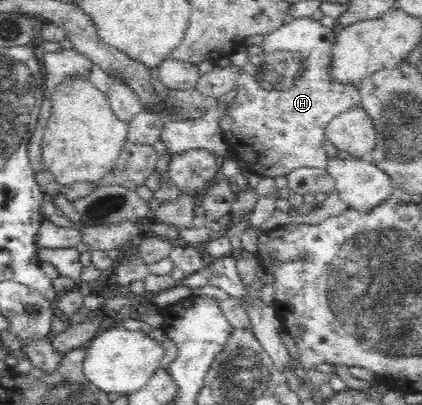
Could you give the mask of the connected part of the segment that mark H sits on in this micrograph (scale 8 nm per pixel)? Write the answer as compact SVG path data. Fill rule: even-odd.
M310 17L295 19L264 36L261 54L249 56L243 72L235 79L237 94L220 127L235 158L243 160L258 176L280 177L300 166L327 167L328 153L324 150L327 125L342 111L361 105L359 85L336 81L332 75L336 40L336 32L322 25L320 20L314 21Z

